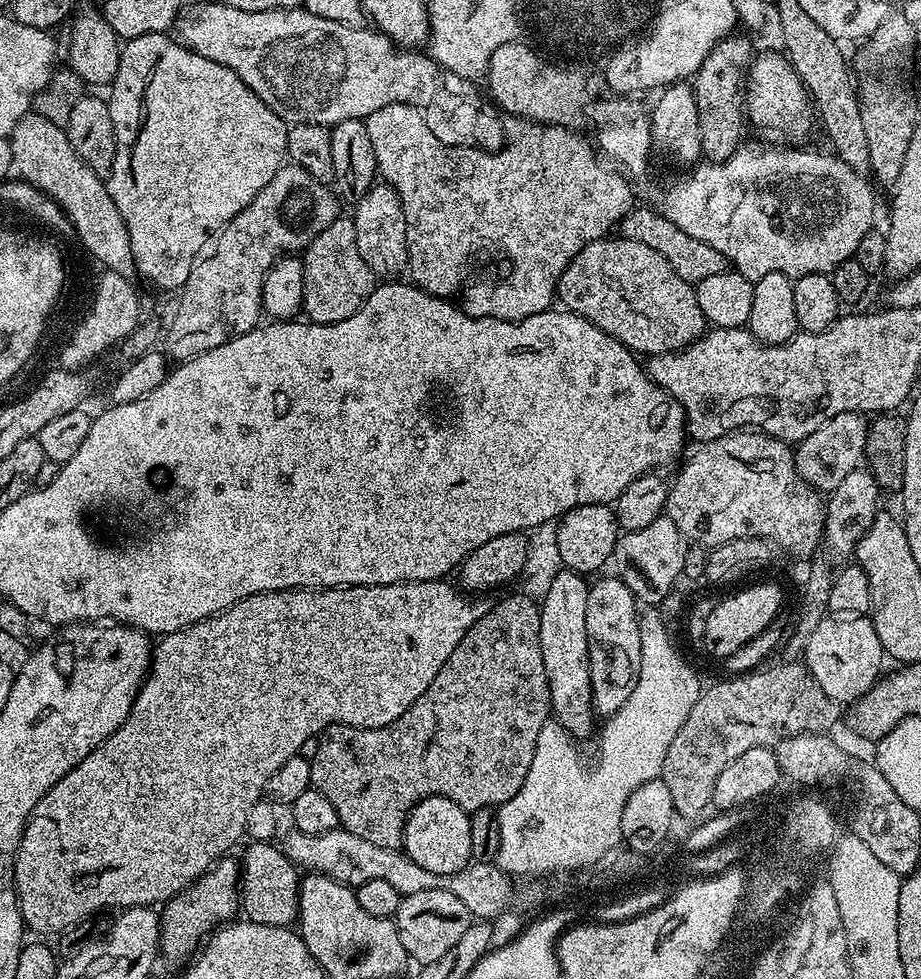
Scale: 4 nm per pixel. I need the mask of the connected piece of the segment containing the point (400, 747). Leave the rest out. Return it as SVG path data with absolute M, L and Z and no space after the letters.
M508 596L505 600L497 599L492 609L482 618L478 618L474 626L470 626L462 642L454 646L454 654L450 654L450 658L446 658L446 666L442 666L442 670L434 674L434 682L430 682L426 694L422 694L422 698L418 698L418 702L414 702L414 706L410 706L410 710L406 710L402 718L381 728L351 728L345 724L332 724L325 728L320 736L318 754L315 754L311 760L312 787L326 794L330 802L334 802L334 810L338 810L340 827L345 828L350 834L358 834L358 838L366 838L366 842L374 842L374 846L400 848L404 842L404 823L408 821L414 805L426 798L431 796L450 798L450 802L462 806L469 814L473 814L480 808L495 809L499 805L510 802L510 798L514 798L514 794L522 790L522 782L526 782L526 770L530 770L530 762L534 762L534 746L538 746L538 734L550 719L550 686L546 682L546 666L542 662L539 629L540 605L535 599L532 601L528 596Z

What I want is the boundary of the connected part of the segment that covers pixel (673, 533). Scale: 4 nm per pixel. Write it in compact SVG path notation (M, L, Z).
M665 514L650 522L650 526L642 526L642 530L621 531L616 537L611 563L616 564L615 575L635 594L641 605L660 606L656 604L662 603L671 594L676 579L683 577L683 564L689 549L678 526L674 526L671 518Z

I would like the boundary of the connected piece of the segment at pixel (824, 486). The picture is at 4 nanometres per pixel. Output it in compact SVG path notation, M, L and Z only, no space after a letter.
M847 412L830 418L814 434L799 441L794 448L796 472L810 487L821 494L829 494L841 485L846 474L859 469L864 460L869 421L861 413Z

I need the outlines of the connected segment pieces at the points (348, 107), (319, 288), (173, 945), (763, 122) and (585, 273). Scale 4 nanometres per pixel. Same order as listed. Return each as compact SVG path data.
M220 2L198 8L181 16L175 25L174 32L179 43L202 54L202 58L210 58L210 62L218 62L234 70L234 74L238 74L238 78L242 78L242 82L246 82L246 86L250 86L250 90L254 90L254 94L258 94L258 98L262 98L262 102L266 102L266 106L289 126L331 126L343 120L365 120L374 114L374 110L382 110L382 106L409 104L423 112L426 126L438 142L483 148L485 152L494 152L506 143L506 128L500 125L501 113L489 103L481 89L481 93L476 89L473 81L446 70L423 51L405 50L383 32L371 27L330 22L330 18L318 18L318 14L310 14L302 6L251 12L234 10L234 6Z
M340 214L314 242L302 253L304 261L304 307L303 315L313 324L333 324L350 318L366 302L372 293L374 277L370 266L362 262L358 254L358 242L354 234L351 215Z
M221 858L199 876L189 888L163 905L160 916L159 955L168 960L184 960L196 955L206 937L222 924L229 923L238 912L240 869L237 861Z
M764 52L760 56L759 53L746 69L746 120L751 131L753 128L762 139L768 140L764 142L772 146L781 142L792 142L788 140L800 140L804 136L804 115L808 110L810 112L809 94L787 55L778 56L774 52Z
M612 239L590 242L568 263L556 287L559 303L597 324L632 352L645 352L648 358L679 352L703 336L706 321L698 307L695 287L678 278L674 266L658 250L650 250L642 242Z

